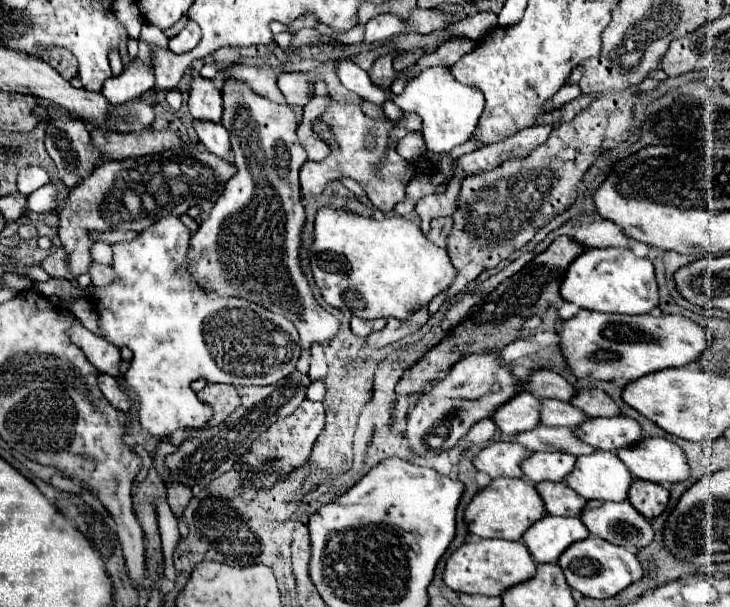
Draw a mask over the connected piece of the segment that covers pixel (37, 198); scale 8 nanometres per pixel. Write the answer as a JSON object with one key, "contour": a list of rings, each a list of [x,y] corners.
{"contour":[[[48,182],[40,186],[36,192],[28,196],[28,212],[50,212],[56,214],[60,210],[60,198],[58,198],[58,188],[56,184]]]}

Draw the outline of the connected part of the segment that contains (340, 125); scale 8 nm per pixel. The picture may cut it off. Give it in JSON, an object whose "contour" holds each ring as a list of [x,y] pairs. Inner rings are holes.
{"contour":[[[328,96],[328,106],[324,114],[316,118],[318,122],[324,122],[334,138],[336,144],[330,144],[330,154],[322,162],[306,161],[300,168],[300,186],[302,194],[322,194],[332,180],[340,180],[342,176],[350,176],[360,186],[364,188],[368,200],[382,212],[392,212],[398,202],[404,200],[406,196],[406,182],[414,176],[422,174],[432,174],[434,164],[426,158],[418,158],[416,162],[406,162],[398,152],[396,144],[390,140],[390,130],[394,126],[392,120],[380,116],[380,118],[370,118],[362,110],[362,102],[358,104],[348,104],[348,102],[338,102]],[[366,138],[374,138],[374,148],[366,144]]]}

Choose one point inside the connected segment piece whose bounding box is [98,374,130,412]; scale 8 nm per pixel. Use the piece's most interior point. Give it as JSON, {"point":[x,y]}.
{"point":[108,385]}

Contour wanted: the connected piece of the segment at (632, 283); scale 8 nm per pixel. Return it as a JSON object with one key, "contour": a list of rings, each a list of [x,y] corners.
{"contour":[[[590,248],[574,260],[562,282],[560,294],[566,302],[596,312],[614,314],[648,314],[660,306],[660,290],[654,274],[654,264],[648,258],[634,256],[626,248]]]}

